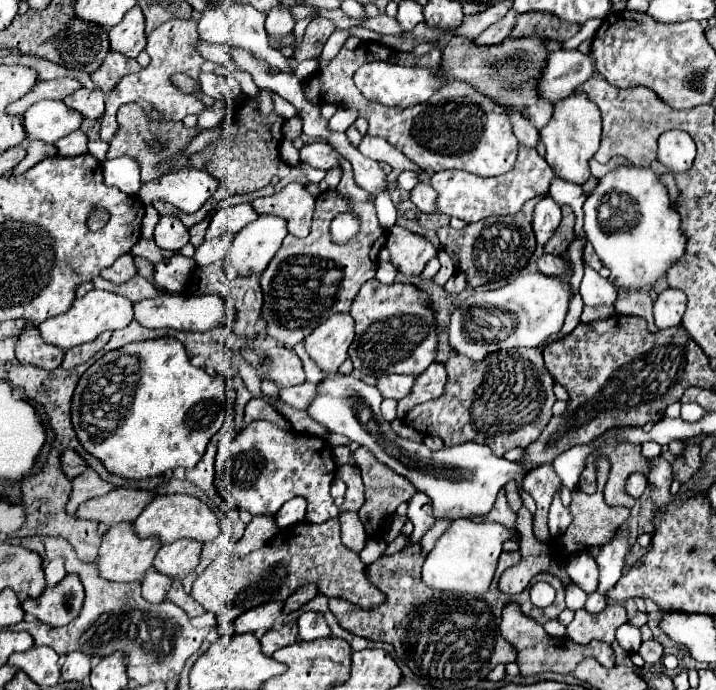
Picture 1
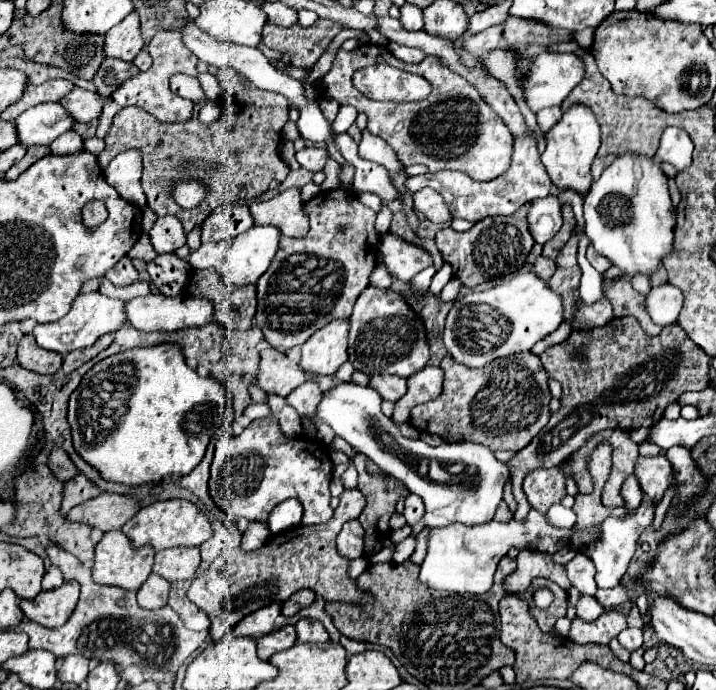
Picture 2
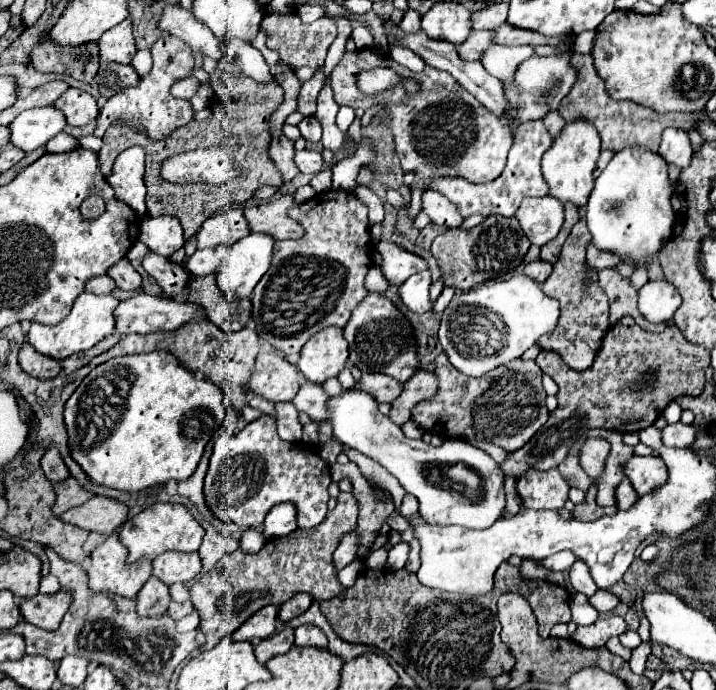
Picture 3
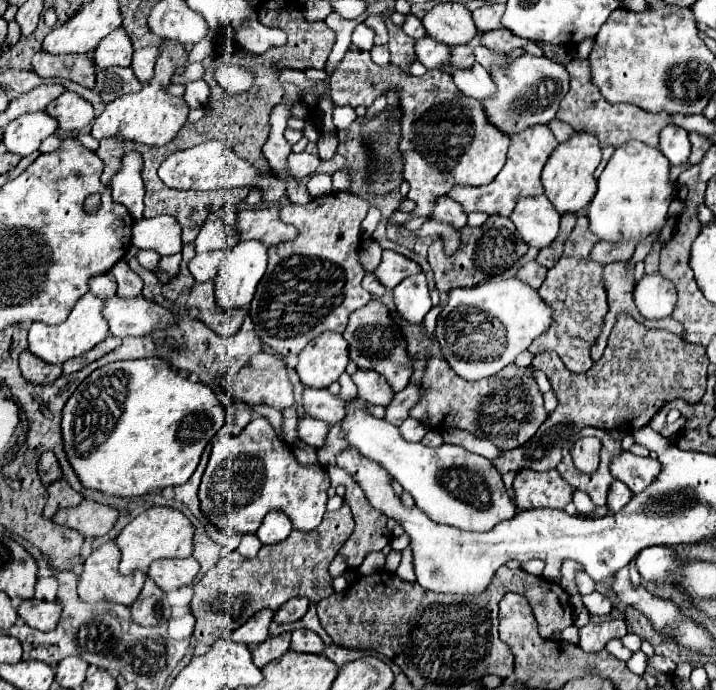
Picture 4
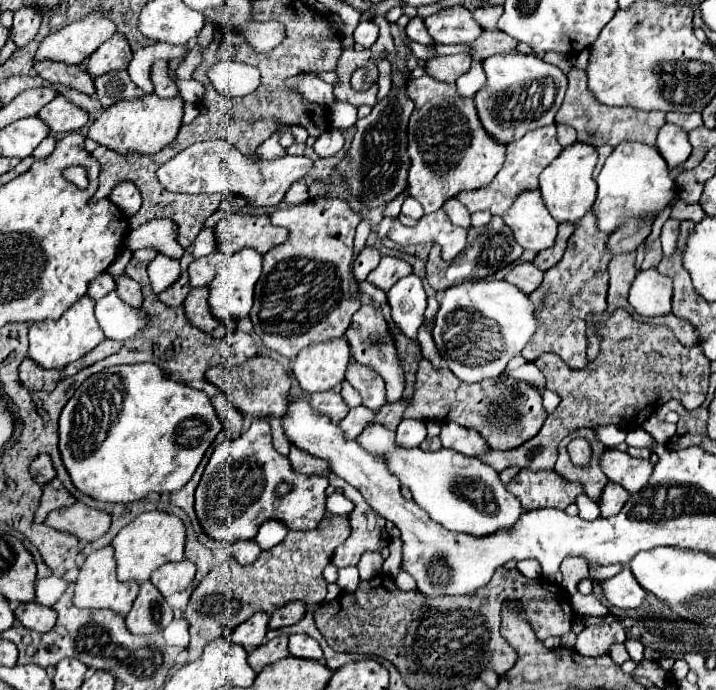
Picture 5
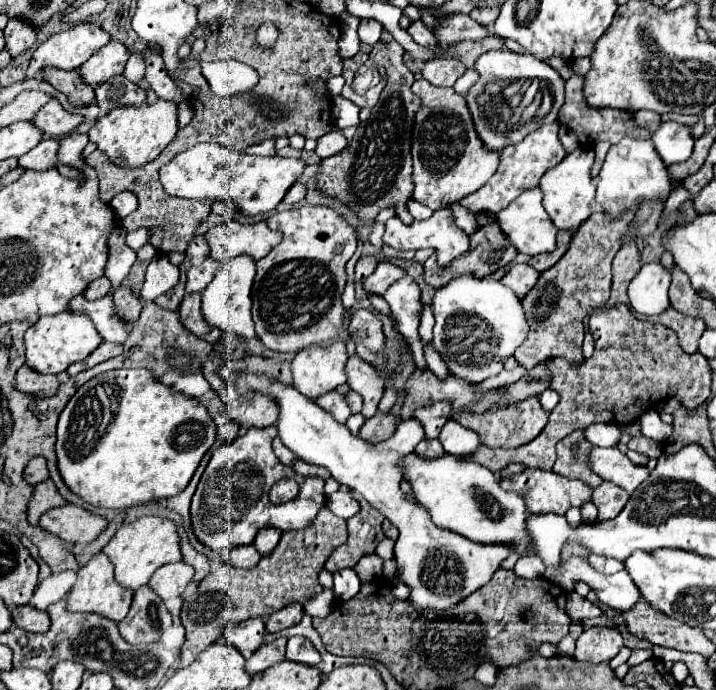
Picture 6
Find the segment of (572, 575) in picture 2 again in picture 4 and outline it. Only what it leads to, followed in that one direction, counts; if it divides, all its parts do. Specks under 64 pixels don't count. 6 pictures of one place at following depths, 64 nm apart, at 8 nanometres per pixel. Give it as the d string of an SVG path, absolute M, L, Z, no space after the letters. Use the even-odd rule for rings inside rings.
M578 570L576 572L576 586L578 586L578 592L584 596L584 594L590 594L594 592L594 580L584 572L584 570Z

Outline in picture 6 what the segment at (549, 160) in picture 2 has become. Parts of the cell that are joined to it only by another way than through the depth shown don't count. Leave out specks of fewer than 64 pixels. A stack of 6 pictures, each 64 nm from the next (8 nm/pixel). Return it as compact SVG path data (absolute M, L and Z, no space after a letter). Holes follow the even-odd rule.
M576 148L574 152L566 154L564 160L556 166L552 166L542 178L540 178L540 190L544 194L544 208L550 214L552 222L556 224L556 228L560 230L572 230L576 232L576 228L590 216L592 208L592 200L596 194L596 186L594 180L590 176L590 168L594 164L594 152L584 150L584 148Z

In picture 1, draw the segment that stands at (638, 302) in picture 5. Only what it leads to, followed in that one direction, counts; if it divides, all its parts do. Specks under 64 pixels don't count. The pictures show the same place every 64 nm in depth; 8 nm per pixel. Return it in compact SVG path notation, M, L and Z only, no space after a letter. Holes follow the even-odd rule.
M668 288L662 294L658 294L654 302L654 322L658 330L680 326L684 310L686 310L686 294L682 290Z

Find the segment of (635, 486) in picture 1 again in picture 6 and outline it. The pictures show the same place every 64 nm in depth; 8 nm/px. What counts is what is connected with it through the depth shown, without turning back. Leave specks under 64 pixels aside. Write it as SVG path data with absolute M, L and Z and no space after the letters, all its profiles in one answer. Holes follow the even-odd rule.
M604 482L592 492L592 502L598 506L598 520L616 518L622 506L628 502L628 492L614 486L612 482Z

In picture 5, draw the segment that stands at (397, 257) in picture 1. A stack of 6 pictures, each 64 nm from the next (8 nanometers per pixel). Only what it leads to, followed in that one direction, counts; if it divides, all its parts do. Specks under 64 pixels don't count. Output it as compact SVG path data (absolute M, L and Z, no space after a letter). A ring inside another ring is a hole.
M382 256L378 268L368 274L368 282L388 292L400 278L410 276L410 274L412 274L412 266L406 260L396 258L396 256Z

